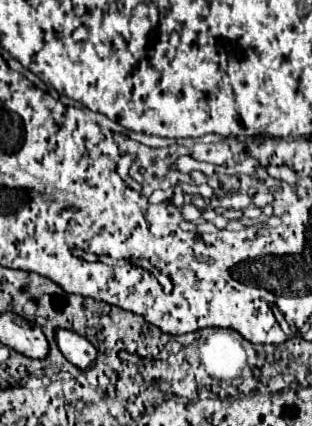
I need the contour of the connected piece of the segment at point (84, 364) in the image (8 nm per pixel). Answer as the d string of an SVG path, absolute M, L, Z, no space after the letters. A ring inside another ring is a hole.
M56 329L54 335L56 335L56 343L58 343L62 355L70 363L74 363L80 369L88 369L94 363L96 349L90 341L86 341L84 337L80 337L78 333L68 331L68 329Z

